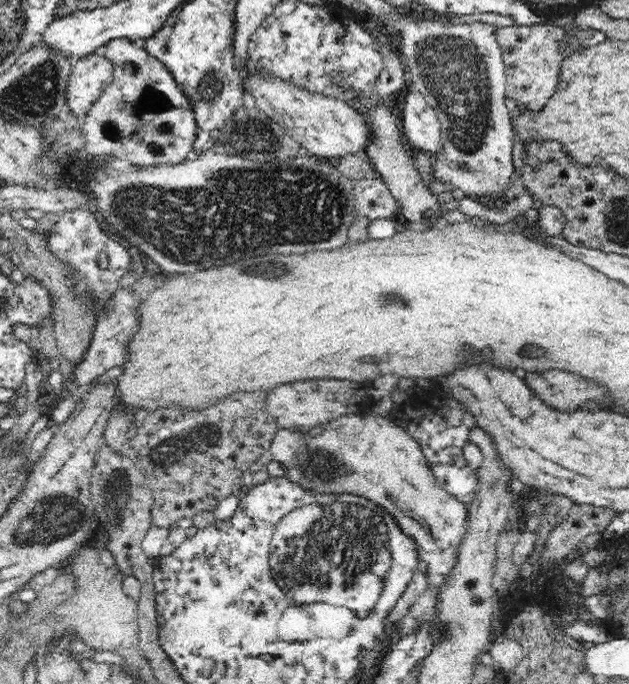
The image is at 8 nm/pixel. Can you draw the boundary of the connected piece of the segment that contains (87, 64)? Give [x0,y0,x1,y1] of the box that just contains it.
[66,49,115,117]

